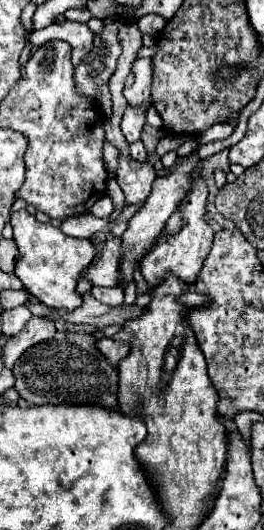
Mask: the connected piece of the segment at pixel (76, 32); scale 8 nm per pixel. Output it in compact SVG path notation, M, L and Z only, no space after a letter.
M52 23L46 29L33 31L28 39L32 47L50 40L68 41L72 45L72 63L80 65L94 44L94 33L82 23Z

